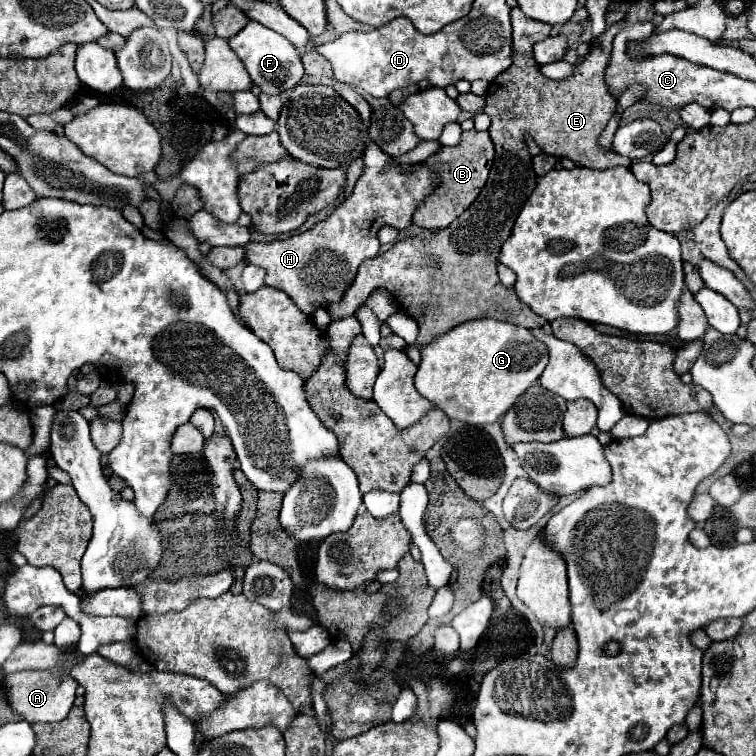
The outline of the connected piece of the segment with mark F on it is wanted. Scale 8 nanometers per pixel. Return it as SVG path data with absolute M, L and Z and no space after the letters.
M249 21L245 25L245 29L241 29L237 35L229 37L227 43L237 53L237 57L243 61L243 65L245 65L251 81L263 93L275 95L275 93L293 89L301 81L301 77L305 73L303 71L303 63L301 63L301 59L297 55L297 49L291 47L291 43L283 35L279 35L279 33L263 27L257 21Z

